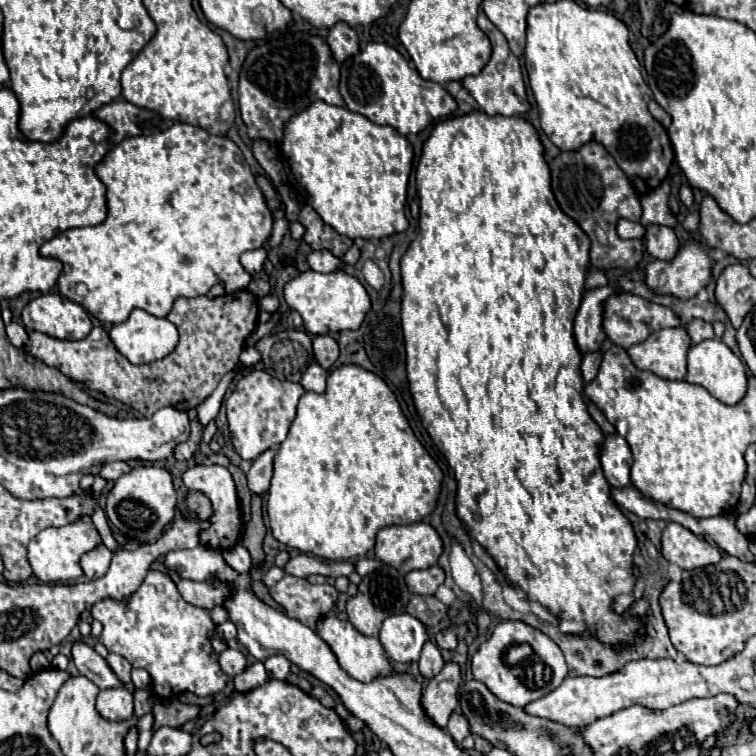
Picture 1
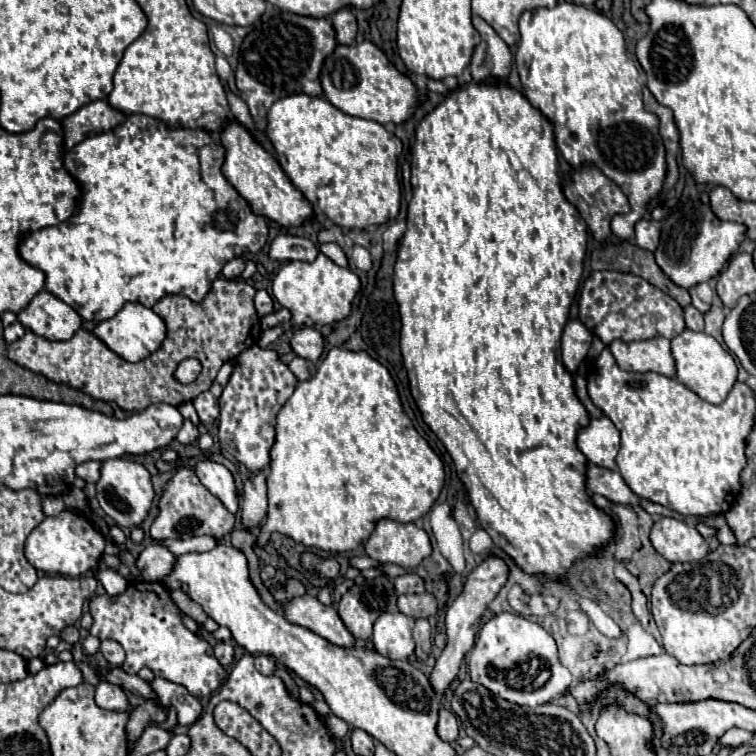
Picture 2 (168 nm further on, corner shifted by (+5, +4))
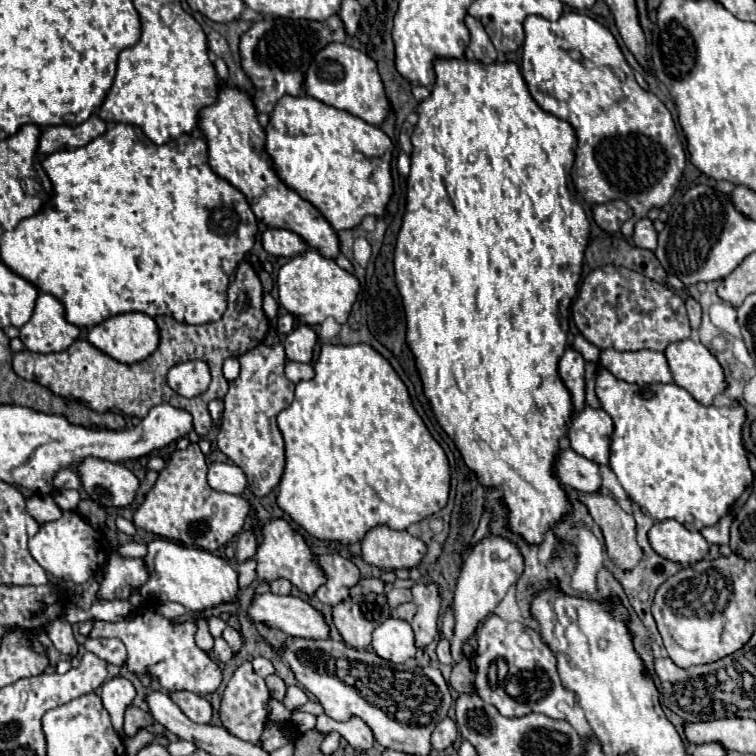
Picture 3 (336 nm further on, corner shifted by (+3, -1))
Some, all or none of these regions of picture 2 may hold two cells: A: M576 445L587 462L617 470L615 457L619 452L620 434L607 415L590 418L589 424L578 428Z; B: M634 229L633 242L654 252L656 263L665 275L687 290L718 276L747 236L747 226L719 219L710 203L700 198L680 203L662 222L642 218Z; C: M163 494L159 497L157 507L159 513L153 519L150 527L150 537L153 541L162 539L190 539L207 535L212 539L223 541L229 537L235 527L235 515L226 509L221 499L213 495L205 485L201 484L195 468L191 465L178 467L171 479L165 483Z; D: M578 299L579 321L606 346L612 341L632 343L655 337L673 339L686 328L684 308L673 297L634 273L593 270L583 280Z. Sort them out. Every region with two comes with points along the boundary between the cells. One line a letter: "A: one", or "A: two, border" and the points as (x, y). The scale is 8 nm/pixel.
A: one
B: two, border (662, 222), (659, 229), (659, 240), (654, 252)
C: one
D: one

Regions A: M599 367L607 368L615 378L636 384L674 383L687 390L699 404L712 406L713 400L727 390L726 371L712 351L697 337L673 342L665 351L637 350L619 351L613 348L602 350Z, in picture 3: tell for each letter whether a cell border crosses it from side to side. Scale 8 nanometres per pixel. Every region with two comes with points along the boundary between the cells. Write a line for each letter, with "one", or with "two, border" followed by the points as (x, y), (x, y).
A: two, border (664, 351), (663, 353), (674, 382)

